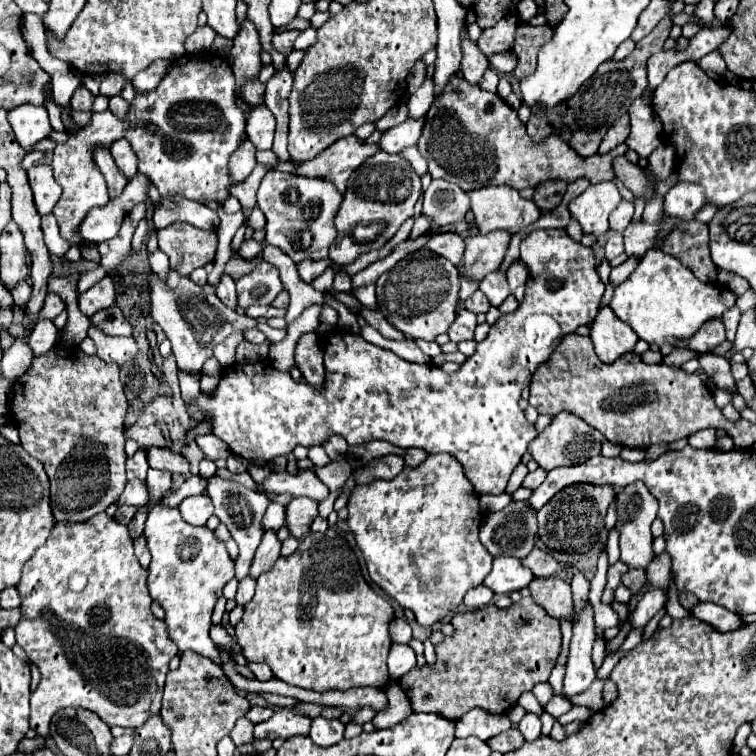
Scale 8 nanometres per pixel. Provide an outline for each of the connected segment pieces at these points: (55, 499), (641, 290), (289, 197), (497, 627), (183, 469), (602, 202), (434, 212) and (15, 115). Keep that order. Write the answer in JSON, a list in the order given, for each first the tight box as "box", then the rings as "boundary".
[{"box":[10,346,128,522],"boundary":[[[54,346],[44,356],[34,358],[30,370],[14,382],[12,392],[14,392],[14,400],[10,404],[10,418],[12,418],[12,422],[16,424],[16,428],[20,432],[20,444],[22,444],[22,448],[30,456],[36,456],[44,464],[44,472],[50,478],[50,506],[52,506],[54,520],[56,522],[70,522],[70,520],[72,522],[84,522],[90,516],[94,516],[98,512],[104,512],[110,504],[116,504],[118,496],[122,494],[122,490],[126,486],[126,474],[124,474],[124,462],[126,462],[126,452],[124,452],[124,418],[126,418],[126,412],[128,412],[128,400],[126,400],[126,394],[124,394],[124,388],[122,388],[122,382],[120,382],[120,370],[118,370],[118,366],[100,360],[98,356],[76,354],[70,348]]]},{"box":[610,250,734,348],"boundary":[[[656,250],[648,252],[632,276],[614,290],[610,308],[648,344],[672,344],[676,348],[676,344],[688,340],[696,328],[700,328],[700,324],[706,324],[712,318],[720,318],[728,308],[734,306],[734,300],[734,292],[718,286],[712,288],[710,284],[700,284],[700,280],[696,280],[696,276],[692,276],[692,272],[688,272],[680,260],[666,256],[662,250]]]},{"box":[258,170,342,264],"boundary":[[[268,170],[258,188],[258,206],[266,216],[266,242],[278,246],[294,260],[294,264],[308,258],[326,258],[328,248],[336,238],[334,216],[340,200],[342,194],[336,190],[336,186],[322,178],[304,178]]]},{"box":[398,596,562,722],"boundary":[[[531,596],[523,597],[520,602],[512,604],[506,610],[488,604],[478,610],[458,612],[452,618],[452,626],[454,626],[454,634],[450,638],[444,638],[442,644],[434,646],[436,662],[432,666],[428,664],[422,668],[416,666],[398,680],[398,684],[402,686],[402,690],[410,700],[412,712],[440,714],[452,722],[460,720],[472,708],[482,708],[490,714],[506,714],[512,706],[518,704],[522,692],[528,692],[538,682],[548,680],[562,646],[558,620],[552,620]]]},{"box":[146,446,190,474],"boundary":[[[150,446],[150,448],[146,448],[146,458],[148,458],[150,468],[156,468],[156,470],[168,470],[168,472],[186,474],[188,468],[190,468],[188,460],[182,454],[172,452],[168,448]]]},{"box":[570,182,622,240],"boundary":[[[614,182],[590,184],[586,192],[570,202],[570,212],[574,220],[582,226],[584,234],[596,236],[596,240],[608,234],[608,216],[620,204],[622,196]]]},{"box":[422,180,470,228],"boundary":[[[432,180],[430,188],[424,192],[422,214],[434,220],[432,228],[464,220],[468,208],[470,198],[462,188],[456,188],[456,184],[448,184],[444,180]]]},{"box":[8,104,52,152],"boundary":[[[22,104],[20,108],[8,112],[8,122],[12,124],[18,144],[26,152],[40,140],[48,138],[52,132],[46,108],[36,108],[32,104]]]}]

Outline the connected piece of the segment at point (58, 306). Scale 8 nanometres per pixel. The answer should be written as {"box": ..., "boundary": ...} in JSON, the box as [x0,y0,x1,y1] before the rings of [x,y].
{"box":[38,292,66,320],"boundary":[[[48,292],[46,302],[44,302],[44,308],[42,308],[42,312],[40,312],[38,318],[50,318],[50,320],[52,320],[52,318],[56,318],[64,308],[66,308],[64,300],[62,300],[58,294]]]}

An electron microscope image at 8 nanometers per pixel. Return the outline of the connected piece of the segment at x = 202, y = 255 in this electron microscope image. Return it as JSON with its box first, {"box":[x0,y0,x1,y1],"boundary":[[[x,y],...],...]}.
{"box":[158,224,218,276],"boundary":[[[172,224],[172,228],[164,228],[158,232],[160,250],[170,258],[170,268],[180,272],[182,276],[188,276],[196,268],[204,268],[206,264],[214,262],[218,236],[214,230],[200,230],[190,224]]]}

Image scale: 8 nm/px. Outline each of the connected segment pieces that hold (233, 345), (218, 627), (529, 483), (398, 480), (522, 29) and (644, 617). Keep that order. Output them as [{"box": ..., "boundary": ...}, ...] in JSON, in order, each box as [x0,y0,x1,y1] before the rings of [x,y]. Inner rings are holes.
[{"box":[214,332,244,368],"boundary":[[[234,332],[234,334],[230,334],[228,338],[224,338],[224,342],[220,342],[214,348],[214,356],[218,358],[218,362],[220,362],[222,368],[230,368],[236,362],[234,354],[236,354],[236,348],[238,348],[242,340],[244,340],[243,333]]]},{"box":[210,624,240,652],"boundary":[[[214,624],[212,630],[210,630],[210,636],[212,636],[212,640],[214,640],[218,646],[220,646],[220,644],[230,644],[234,652],[240,652],[240,646],[226,634],[226,630],[222,628],[222,624]]]},{"box":[522,468,546,490],"boundary":[[[538,468],[536,472],[528,472],[528,476],[524,478],[522,486],[524,488],[530,488],[530,490],[536,490],[544,482],[544,476],[546,476],[546,472],[542,468]]]},{"box":[348,454,492,626],"boundary":[[[432,454],[418,468],[404,468],[394,480],[356,486],[348,502],[348,526],[366,558],[370,578],[402,608],[412,610],[422,626],[434,626],[456,610],[464,594],[480,586],[492,570],[492,556],[478,540],[480,522],[482,514],[478,498],[472,496],[472,484],[456,458],[448,454]]]},{"box":[514,24,552,80],"boundary":[[[518,24],[516,40],[514,40],[514,52],[518,54],[518,66],[514,70],[514,76],[520,80],[520,76],[528,76],[536,70],[536,56],[538,50],[552,38],[552,30],[548,26],[536,26],[530,28],[526,24]]]},{"box":[632,588,666,626],"boundary":[[[650,588],[638,602],[636,612],[632,614],[632,626],[646,626],[650,622],[650,618],[664,606],[666,606],[666,590]]]}]

